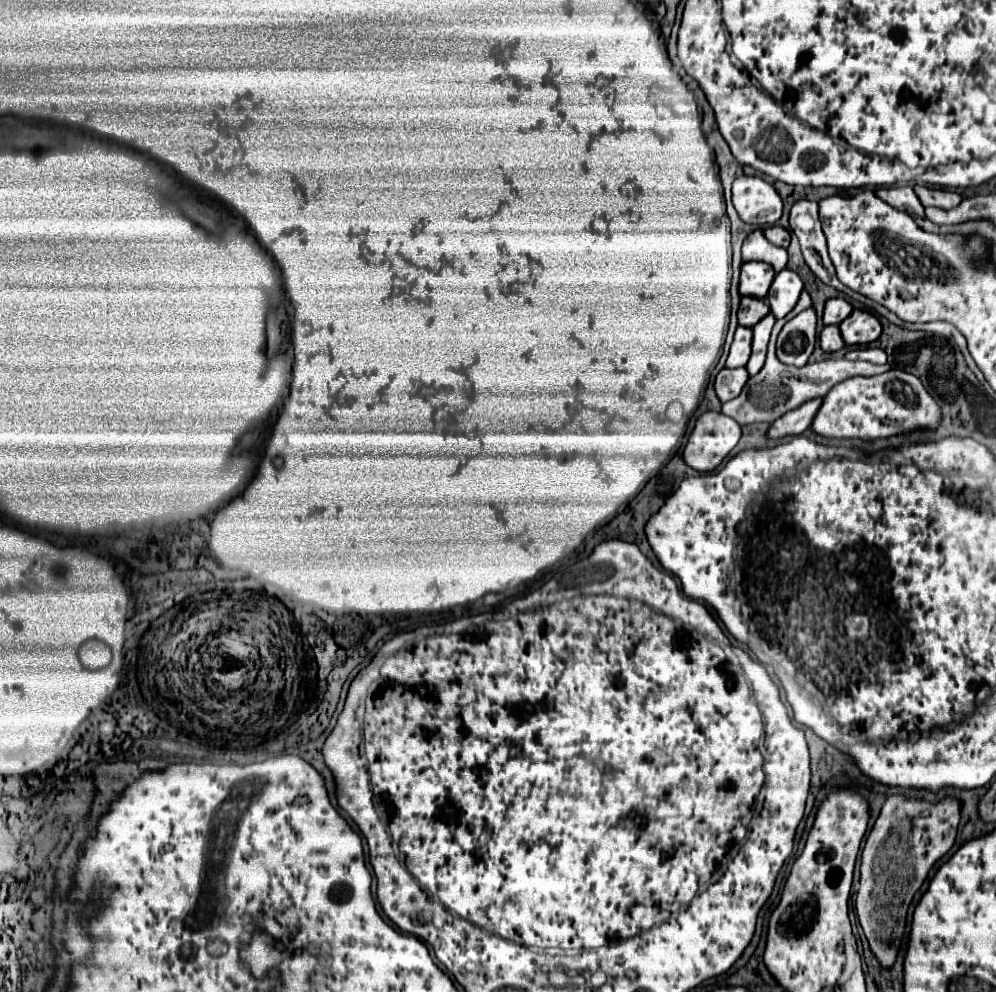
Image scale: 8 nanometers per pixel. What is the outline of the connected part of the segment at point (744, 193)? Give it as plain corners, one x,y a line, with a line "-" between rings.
737,177
733,181
731,201
739,217
749,225
773,225
775,221
779,221
783,211
779,193
761,177

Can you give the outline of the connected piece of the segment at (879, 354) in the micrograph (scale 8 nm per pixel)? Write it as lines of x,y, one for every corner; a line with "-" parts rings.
877,347
853,349
853,351
849,351
845,357
847,357
847,359
863,359
863,361
877,363
877,365
883,365
883,363
887,363
887,355
883,353
883,349
877,349

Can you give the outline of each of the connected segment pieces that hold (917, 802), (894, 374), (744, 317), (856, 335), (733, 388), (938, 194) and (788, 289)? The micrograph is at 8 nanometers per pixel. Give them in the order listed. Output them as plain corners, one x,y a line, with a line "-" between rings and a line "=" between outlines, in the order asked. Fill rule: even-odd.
891,795
867,837
861,855
861,881
855,909
869,947
883,969
891,969
897,961
905,937
907,911
915,893
921,889
931,867
953,847
959,813
961,801
955,797
943,797
941,801
931,803
921,797
-
905,823
911,823
909,829
897,835
895,831
907,827
=
893,369
873,377
851,377
835,385
825,397
811,423
813,433
827,439
875,441
893,433
937,431
941,425
939,403
927,393
923,383
905,371
=
743,297
737,317
739,317
739,325
743,327
753,327
755,323
759,323
765,315
769,313
769,307
763,299
755,299
755,297
=
855,309
847,321
839,325
847,345
869,345
881,335
881,323
869,311
=
737,367
737,369
721,369
717,379
715,379
715,393
721,399
721,403
731,401
733,397
737,397
743,389
743,385
747,383
749,373
745,367
=
915,185
915,195
919,197
919,201
923,203
923,207
941,207
941,209
953,209
961,203
961,195
955,191
947,191
947,189
935,189
935,187
927,187
927,185
=
783,269
781,273
775,275
769,295
765,297
775,319
783,319
797,305
801,291
803,291
803,281
799,279
797,273

